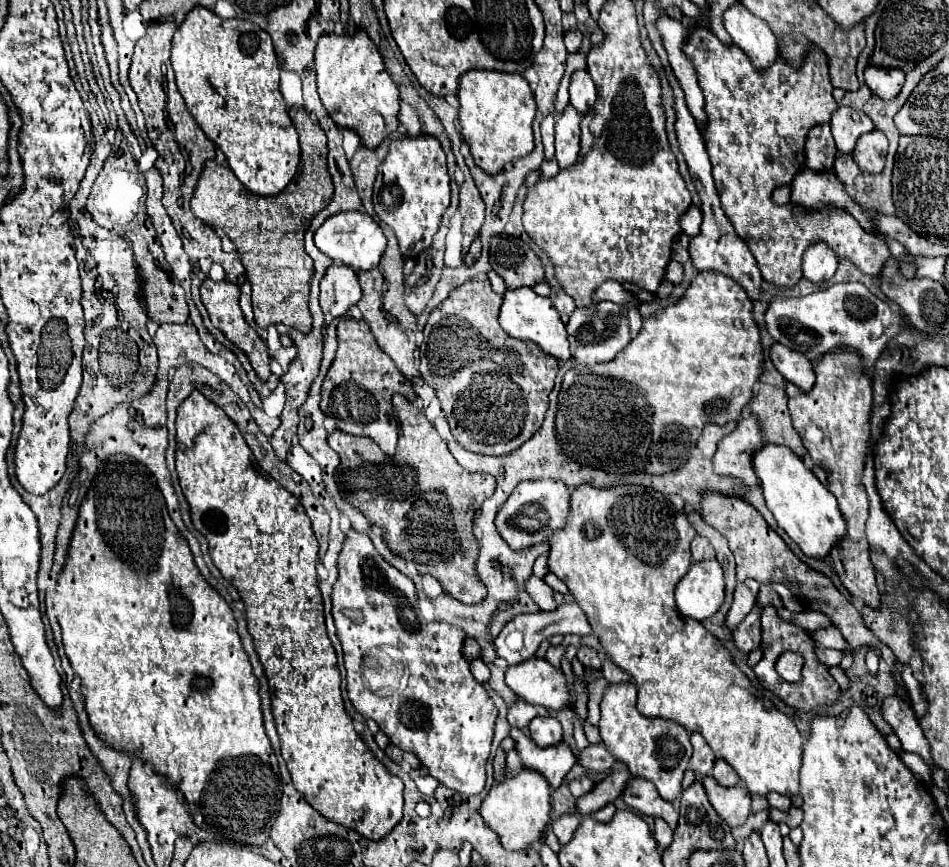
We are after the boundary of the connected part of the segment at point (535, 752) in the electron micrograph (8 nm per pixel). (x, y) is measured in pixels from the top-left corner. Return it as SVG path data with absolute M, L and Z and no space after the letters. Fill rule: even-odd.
M511 730L511 736L515 738L515 748L523 760L523 764L527 768L533 768L537 772L541 772L545 776L545 780L549 782L549 786L559 788L561 782L565 780L567 772L573 768L575 764L575 756L569 750L569 746L565 742L561 742L559 746L549 746L549 748L539 748L533 740L529 740L527 736L523 736L521 730Z

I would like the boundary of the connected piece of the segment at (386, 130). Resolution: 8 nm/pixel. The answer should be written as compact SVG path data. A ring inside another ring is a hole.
M357 28L353 34L349 32L323 34L315 48L315 70L317 70L317 88L319 88L321 102L337 126L355 130L361 136L365 146L379 146L383 138L395 132L399 124L397 120L399 90L397 90L397 84L391 80L377 46L373 44L373 40L367 36L365 30Z

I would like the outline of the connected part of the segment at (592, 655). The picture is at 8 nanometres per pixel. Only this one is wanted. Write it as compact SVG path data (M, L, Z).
M581 646L579 652L577 652L577 658L581 660L581 664L585 668L591 668L591 670L601 670L601 660L599 660L599 654L589 648L589 646Z

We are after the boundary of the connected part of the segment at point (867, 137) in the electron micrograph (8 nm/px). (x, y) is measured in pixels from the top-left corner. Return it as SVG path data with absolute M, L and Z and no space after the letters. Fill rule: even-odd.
M879 130L863 134L853 152L853 160L857 162L857 166L869 174L881 172L885 168L885 156L887 156L887 136Z

